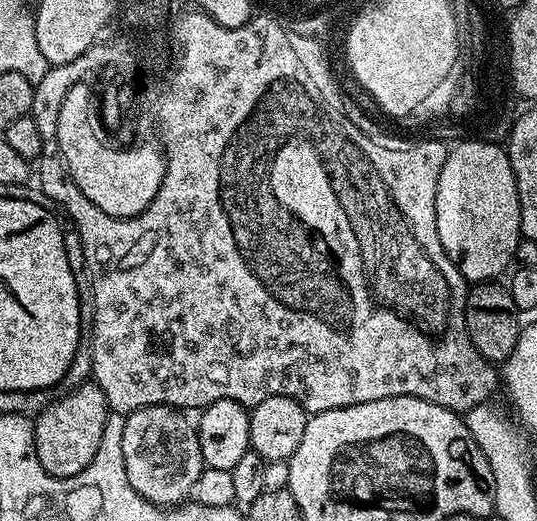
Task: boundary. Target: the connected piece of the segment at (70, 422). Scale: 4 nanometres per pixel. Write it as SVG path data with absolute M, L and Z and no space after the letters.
M77 385L65 397L53 400L34 417L32 430L36 436L36 458L44 470L56 478L73 477L94 459L98 443L102 443L102 431L110 412L99 385Z

